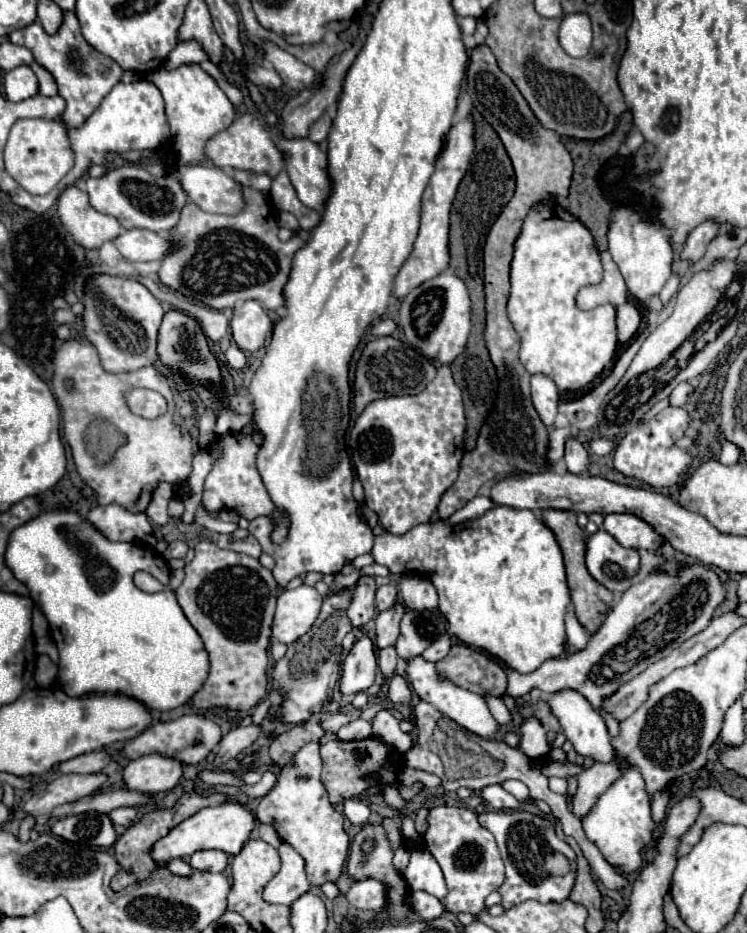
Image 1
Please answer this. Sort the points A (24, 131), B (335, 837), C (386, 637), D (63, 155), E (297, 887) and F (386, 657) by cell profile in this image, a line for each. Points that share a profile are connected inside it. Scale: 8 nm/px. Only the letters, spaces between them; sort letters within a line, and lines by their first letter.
A D
B
C
E
F

